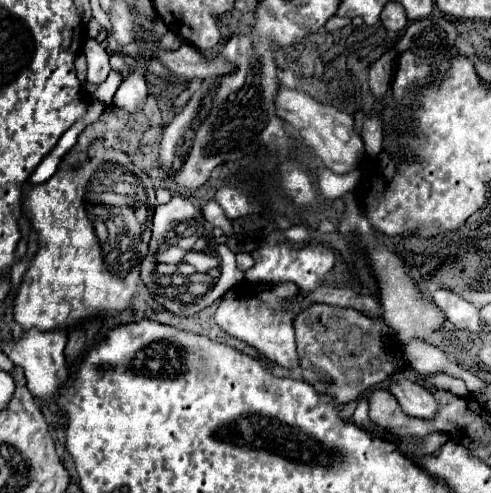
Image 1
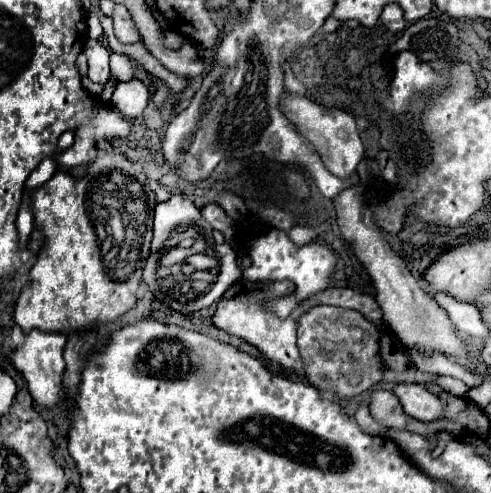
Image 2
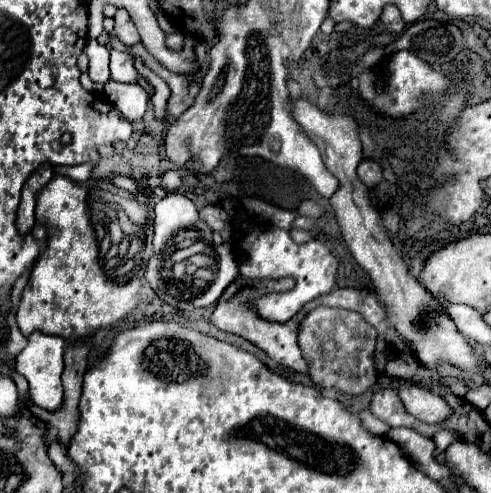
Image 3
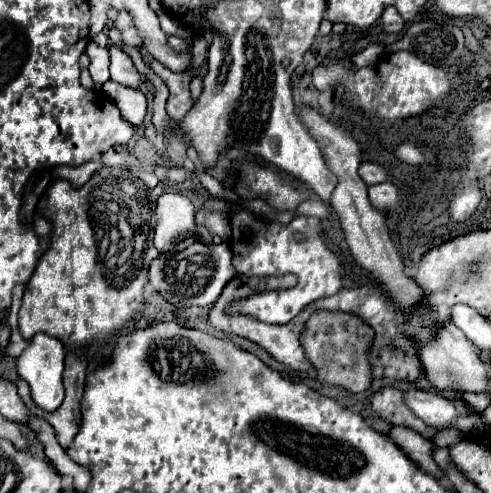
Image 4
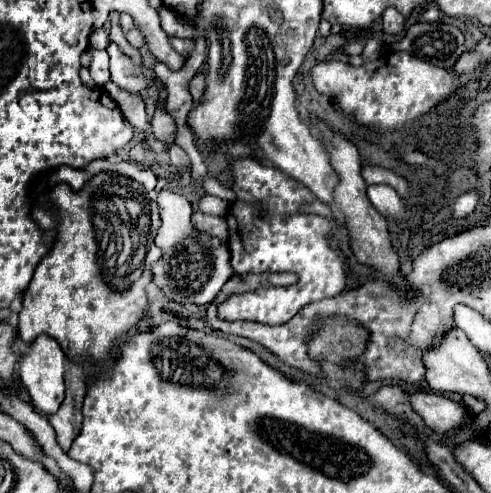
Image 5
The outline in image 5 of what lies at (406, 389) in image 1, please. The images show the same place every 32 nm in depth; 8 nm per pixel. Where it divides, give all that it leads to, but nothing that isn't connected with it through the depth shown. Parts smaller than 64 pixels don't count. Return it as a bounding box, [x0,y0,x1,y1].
[410,392,464,436]

